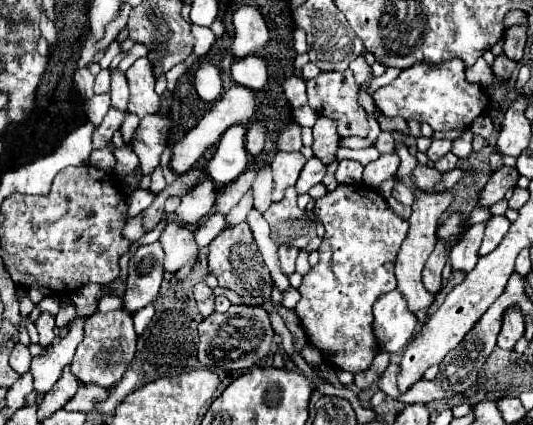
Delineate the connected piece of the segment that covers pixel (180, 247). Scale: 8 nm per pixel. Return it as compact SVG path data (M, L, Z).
M168 219L166 227L158 239L164 249L164 271L176 273L182 265L186 265L192 257L198 255L198 245L194 241L194 233L188 227L182 227L178 221Z

